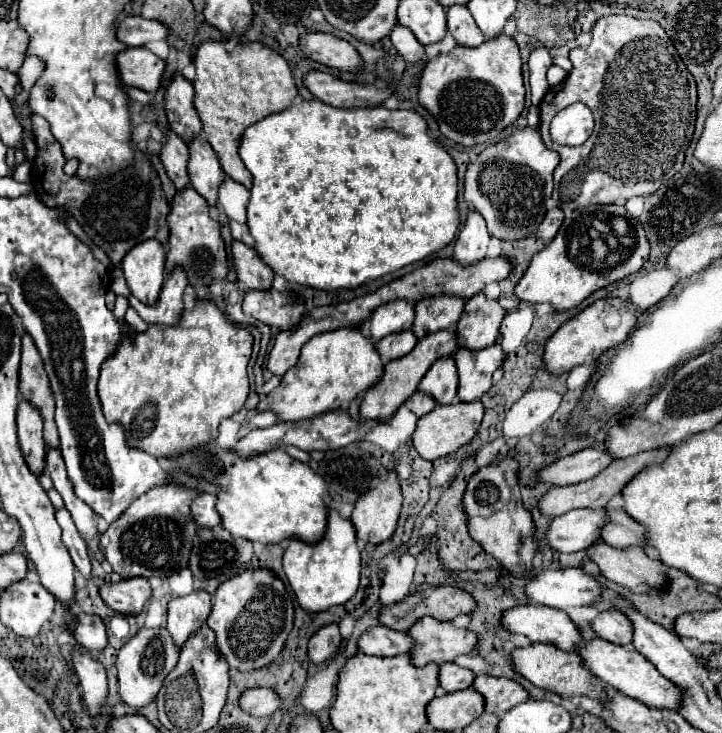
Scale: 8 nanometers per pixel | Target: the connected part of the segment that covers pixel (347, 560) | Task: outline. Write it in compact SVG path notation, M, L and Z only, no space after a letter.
M329 509L327 513L327 529L317 543L305 543L299 539L291 539L289 547L283 555L283 569L287 581L299 601L299 605L307 611L325 611L333 605L343 605L349 601L359 587L359 571L361 571L361 553L357 547L357 535L351 519L339 515L339 511Z

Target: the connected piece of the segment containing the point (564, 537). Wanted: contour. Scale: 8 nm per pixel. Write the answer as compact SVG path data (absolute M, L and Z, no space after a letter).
M575 509L551 519L545 543L557 553L575 553L601 541L599 529L605 523L605 509Z

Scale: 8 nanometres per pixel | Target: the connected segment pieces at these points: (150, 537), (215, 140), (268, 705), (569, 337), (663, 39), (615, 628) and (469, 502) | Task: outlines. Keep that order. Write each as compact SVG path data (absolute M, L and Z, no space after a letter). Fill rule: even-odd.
M165 485L155 487L135 499L99 539L99 549L105 553L113 571L121 577L161 577L187 567L197 529L197 523L193 523L193 517L189 513L189 503L195 495L197 491L189 487Z
M203 41L193 57L197 75L193 79L195 99L193 105L203 123L203 133L211 143L213 151L219 155L219 163L231 179L251 187L251 173L243 167L237 155L243 131L261 121L263 117L283 111L289 107L297 95L297 87L287 61L267 45L259 41L237 43L231 53L225 49L225 41Z
M247 689L239 697L239 707L255 717L269 717L279 709L279 697L271 689Z
M619 297L597 299L595 303L585 307L579 315L575 315L567 323L563 323L555 331L555 335L547 341L545 355L543 355L545 367L551 373L559 375L559 373L571 371L577 365L595 361L607 349L621 345L629 337L629 333L637 327L637 321L641 315L643 315L643 311L639 311L637 307L631 307L631 301L623 301Z
M627 15L601 17L593 27L593 39L587 47L575 47L569 51L573 69L563 83L549 87L539 103L541 113L541 139L557 151L561 161L555 169L553 201L563 211L573 211L585 205L621 203L633 195L655 193L667 179L671 179L683 165L685 151L691 143L695 129L695 103L697 89L695 79L681 61L677 49L667 37L665 29L655 21L641 21ZM573 103L585 103L595 115L593 137L579 147L563 147L551 139L549 123L555 113Z
M601 611L595 621L591 623L591 629L605 641L615 645L629 645L631 643L631 623L629 619L619 611Z
M503 457L487 467L481 467L467 483L463 497L463 511L467 515L469 535L489 555L493 555L507 571L521 577L531 569L531 561L535 555L535 541L533 541L533 519L531 513L523 509L517 475L519 475L519 463L511 457Z

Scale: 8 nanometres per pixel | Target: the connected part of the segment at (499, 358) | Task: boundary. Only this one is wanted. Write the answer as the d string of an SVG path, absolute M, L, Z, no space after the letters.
M499 343L479 351L467 351L465 347L457 349L455 363L459 371L459 389L457 395L461 401L477 401L491 387L491 375L503 367L505 351Z

